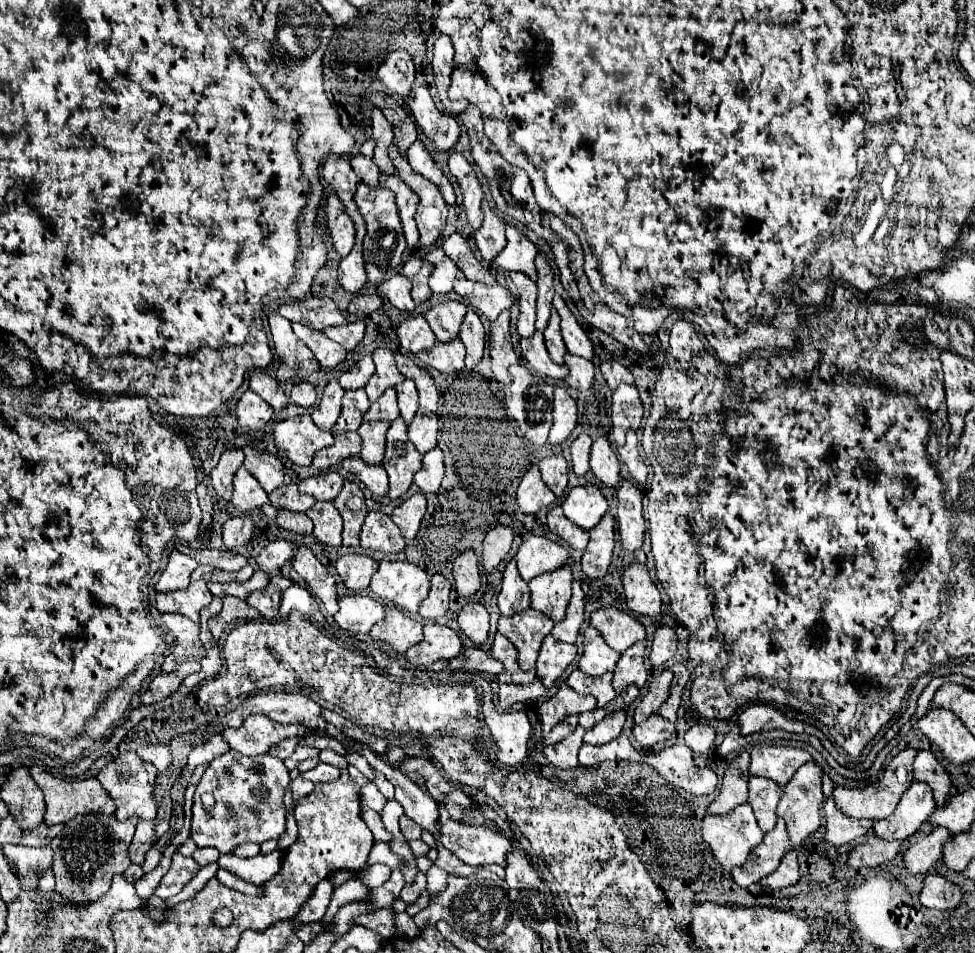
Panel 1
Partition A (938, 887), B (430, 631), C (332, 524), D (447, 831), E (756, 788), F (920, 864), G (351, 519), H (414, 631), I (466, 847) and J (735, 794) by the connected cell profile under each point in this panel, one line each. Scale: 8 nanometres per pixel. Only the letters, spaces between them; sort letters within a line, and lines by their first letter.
A
B
C
D I
E
F
G
H
J

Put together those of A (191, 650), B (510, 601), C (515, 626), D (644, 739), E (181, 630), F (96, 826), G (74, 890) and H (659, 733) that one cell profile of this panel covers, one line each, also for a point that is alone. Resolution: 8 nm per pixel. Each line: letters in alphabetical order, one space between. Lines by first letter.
A E
B
C
D H
F G

